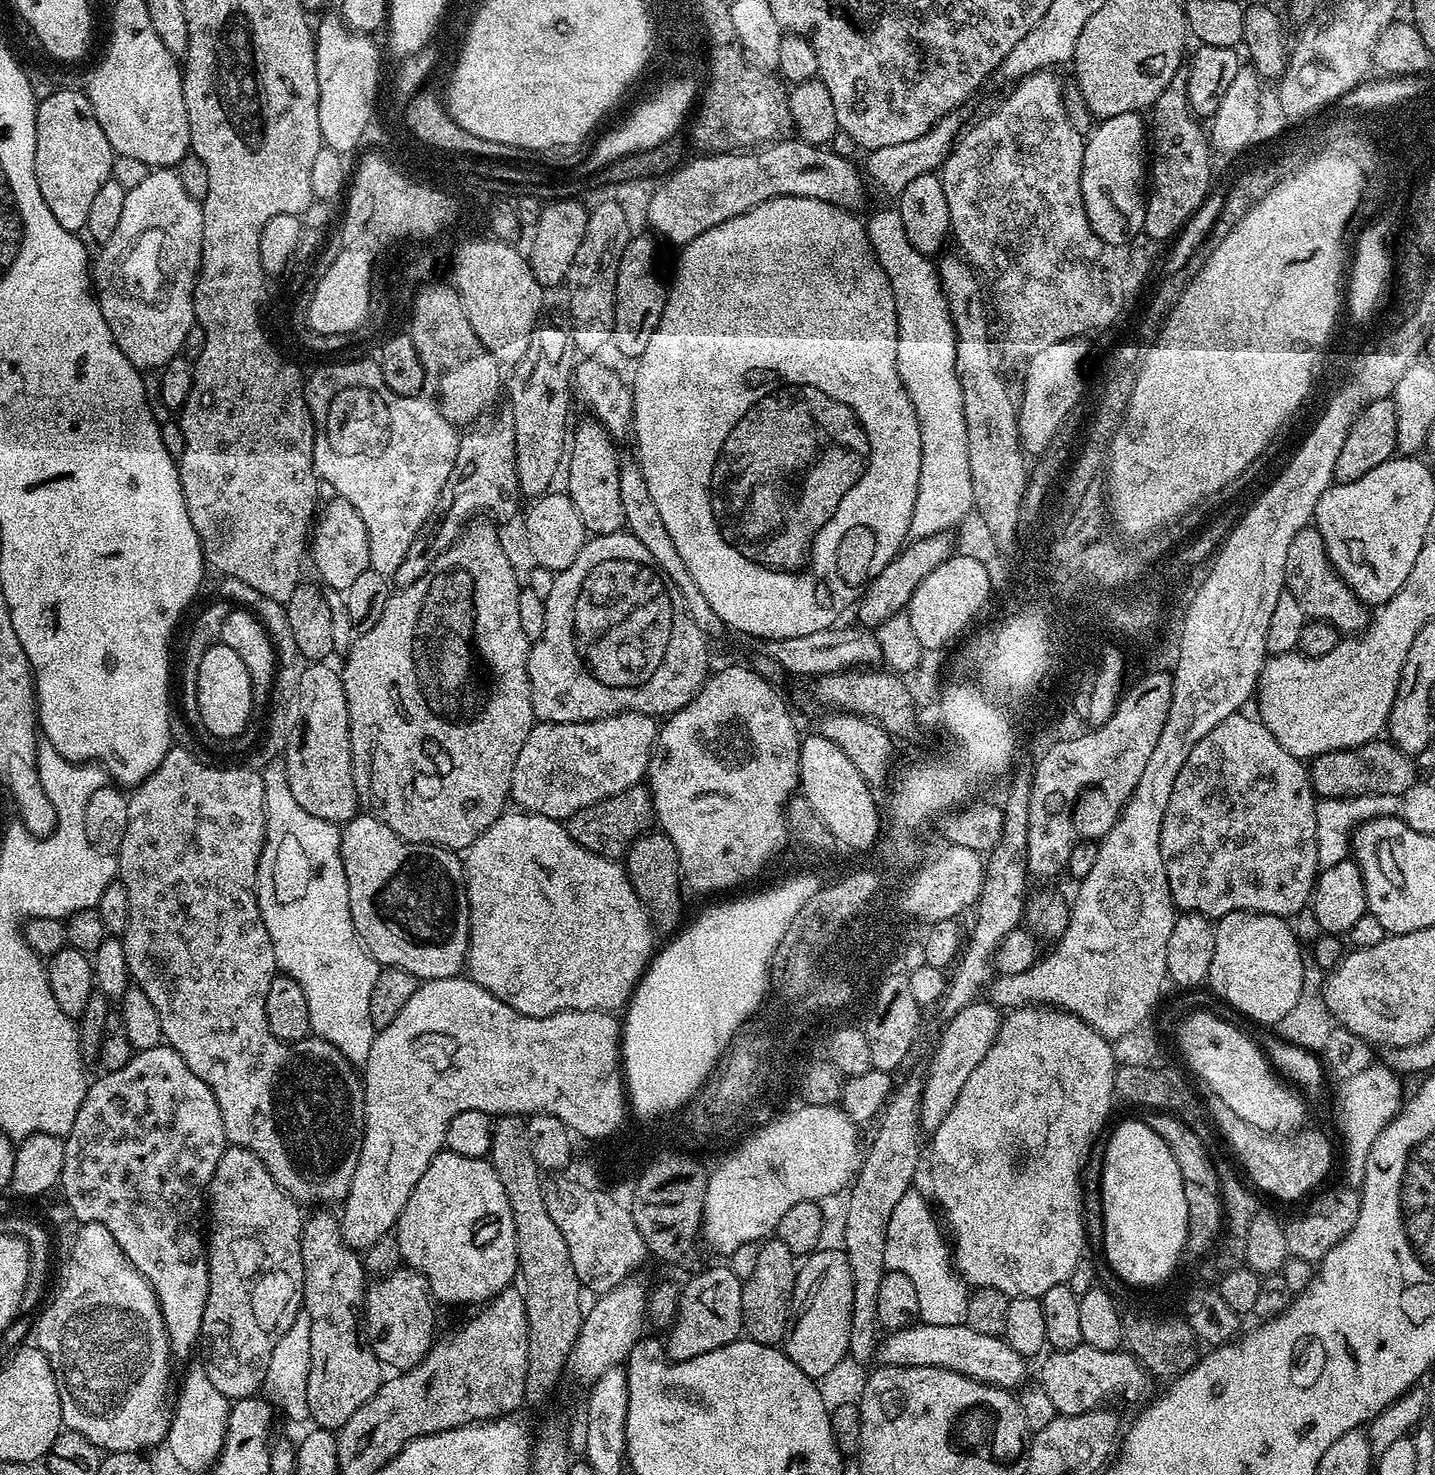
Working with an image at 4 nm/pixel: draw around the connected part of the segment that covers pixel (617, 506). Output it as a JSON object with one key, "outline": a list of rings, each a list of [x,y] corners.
{"outline":[[[595,418],[582,421],[574,432],[575,428],[570,436],[570,451],[566,456],[566,494],[574,502],[574,510],[578,510],[578,518],[582,518],[585,533],[605,536],[621,531],[625,521],[619,485],[622,457],[616,453],[617,441]]]}

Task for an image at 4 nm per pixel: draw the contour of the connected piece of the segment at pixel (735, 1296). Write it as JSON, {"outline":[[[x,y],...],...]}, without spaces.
{"outline":[[[728,1266],[708,1268],[698,1273],[689,1284],[683,1285],[681,1294],[680,1324],[666,1333],[666,1355],[669,1360],[698,1358],[698,1354],[710,1354],[710,1350],[718,1350],[741,1339],[744,1330],[742,1281]]]}

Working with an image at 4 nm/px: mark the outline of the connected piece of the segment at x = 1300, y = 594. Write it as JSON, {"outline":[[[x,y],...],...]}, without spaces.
{"outline":[[[1315,526],[1303,528],[1298,530],[1298,534],[1294,534],[1290,550],[1286,550],[1284,586],[1294,602],[1302,606],[1305,617],[1330,622],[1342,634],[1359,634],[1368,627],[1369,609],[1360,603],[1360,599],[1332,568],[1320,531]]]}

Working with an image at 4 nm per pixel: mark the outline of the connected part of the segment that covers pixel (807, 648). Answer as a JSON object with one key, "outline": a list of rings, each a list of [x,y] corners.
{"outline":[[[863,626],[840,627],[814,630],[814,634],[802,634],[798,638],[765,640],[762,644],[763,655],[774,658],[774,662],[778,662],[778,666],[782,666],[785,673],[790,676],[812,676],[811,678],[829,676],[832,672],[860,670],[865,666],[876,666],[881,663],[880,641],[869,629]]]}

